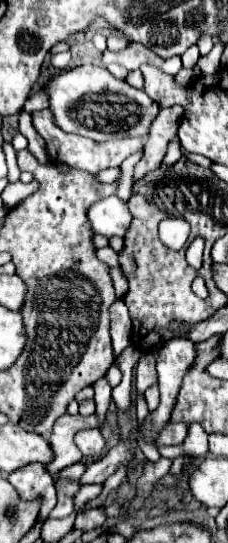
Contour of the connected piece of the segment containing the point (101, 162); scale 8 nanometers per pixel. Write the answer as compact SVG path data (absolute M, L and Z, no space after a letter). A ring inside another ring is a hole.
M50 108L34 112L32 114L32 124L34 124L36 132L44 138L46 152L48 152L48 158L50 158L52 164L66 164L70 168L80 168L80 170L86 170L90 174L98 174L100 170L106 170L106 168L112 168L112 166L120 166L130 154L143 149L143 142L140 138L121 138L108 140L108 142L94 142L92 138L86 138L86 136L66 134L54 124L54 116L52 116Z

